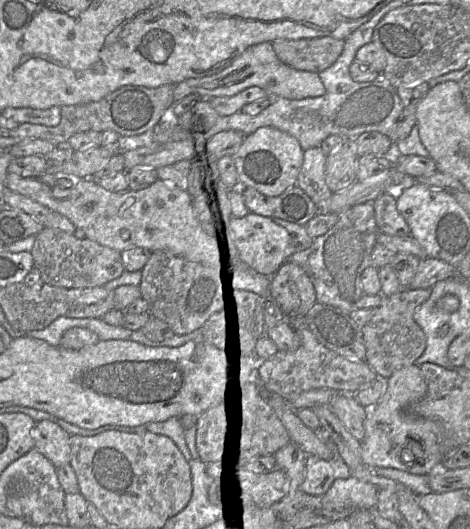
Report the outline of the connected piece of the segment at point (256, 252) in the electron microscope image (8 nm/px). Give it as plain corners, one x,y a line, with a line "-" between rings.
250,213
236,225
237,246
245,257
246,267
258,273
273,276
295,253
302,252
313,243
306,225

